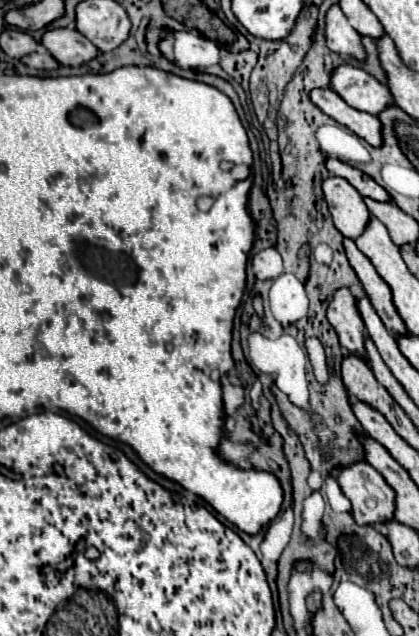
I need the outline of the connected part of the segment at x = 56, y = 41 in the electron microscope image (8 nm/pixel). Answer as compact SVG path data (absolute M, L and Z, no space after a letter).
M72 28L48 30L42 38L42 44L58 60L58 64L66 64L74 68L98 56L98 48L92 46L92 42L86 40L78 30Z

